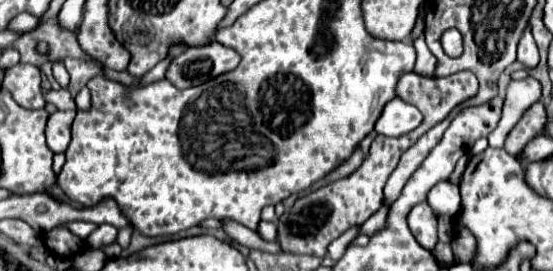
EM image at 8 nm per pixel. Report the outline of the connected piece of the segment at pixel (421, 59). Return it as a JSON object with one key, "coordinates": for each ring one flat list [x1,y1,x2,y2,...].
{"coordinates":[[423,36,417,38,417,40,413,42,413,46,415,46,415,50,417,50,417,62,415,62,415,70,413,70,413,72,415,72,415,74,421,74,421,76,435,76,435,64,437,64,437,60,435,60,433,54,429,52]]}

